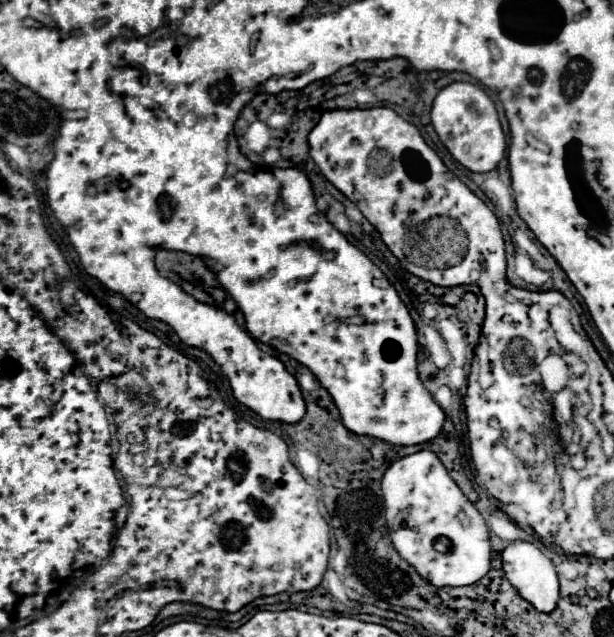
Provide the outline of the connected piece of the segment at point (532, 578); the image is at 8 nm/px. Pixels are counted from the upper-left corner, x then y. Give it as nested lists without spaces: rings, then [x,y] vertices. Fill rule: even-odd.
[[[514,541],[510,543],[504,551],[502,551],[502,565],[504,565],[504,573],[506,579],[518,589],[518,593],[532,603],[538,611],[550,613],[556,607],[556,601],[560,599],[559,580],[558,576],[567,576],[567,580],[576,580],[580,578],[580,573],[569,573],[570,563],[569,557],[566,557],[559,565],[563,565],[563,572],[556,573],[554,563],[548,559],[539,548],[526,541]]]

